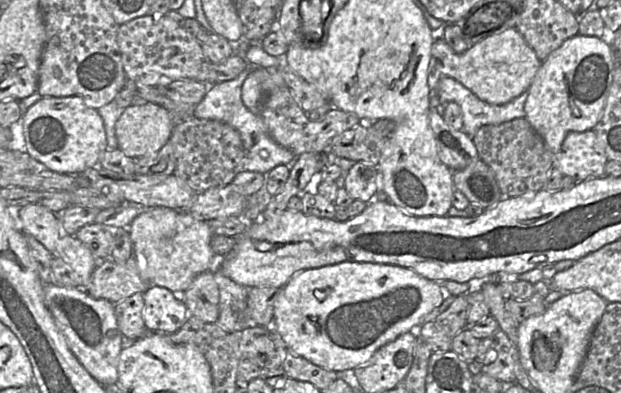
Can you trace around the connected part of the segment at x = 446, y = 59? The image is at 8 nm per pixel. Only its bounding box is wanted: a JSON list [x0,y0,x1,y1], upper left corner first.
[431,27,542,104]

